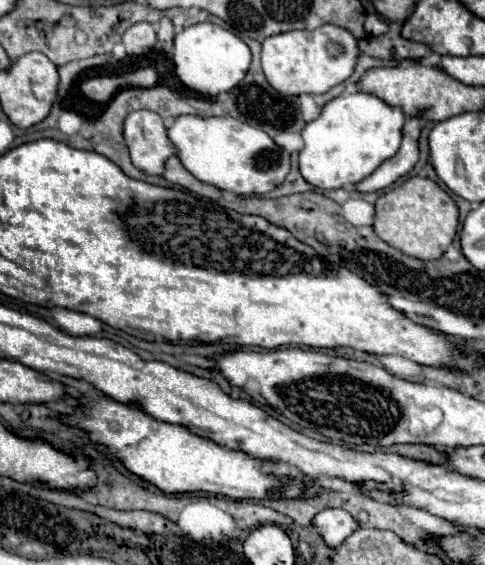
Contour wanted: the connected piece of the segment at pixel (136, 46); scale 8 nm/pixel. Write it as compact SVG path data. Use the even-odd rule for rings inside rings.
M136 23L124 33L122 43L128 55L144 55L156 43L156 29L150 23Z

